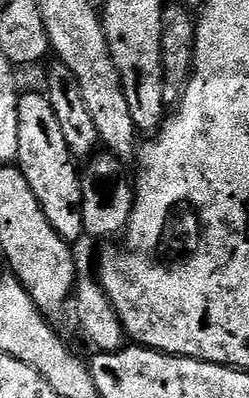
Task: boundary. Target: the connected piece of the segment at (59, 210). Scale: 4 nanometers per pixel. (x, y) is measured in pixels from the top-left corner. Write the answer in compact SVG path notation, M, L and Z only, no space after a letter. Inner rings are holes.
M42 90L31 91L19 96L19 157L17 166L23 172L25 181L29 181L29 189L37 193L37 201L41 201L41 207L45 217L49 217L49 223L53 229L68 243L78 244L79 238L84 238L83 229L83 180L77 160L71 154L69 144L65 142L65 133L61 129L61 121L57 121L57 113L53 113L53 105L47 99Z

